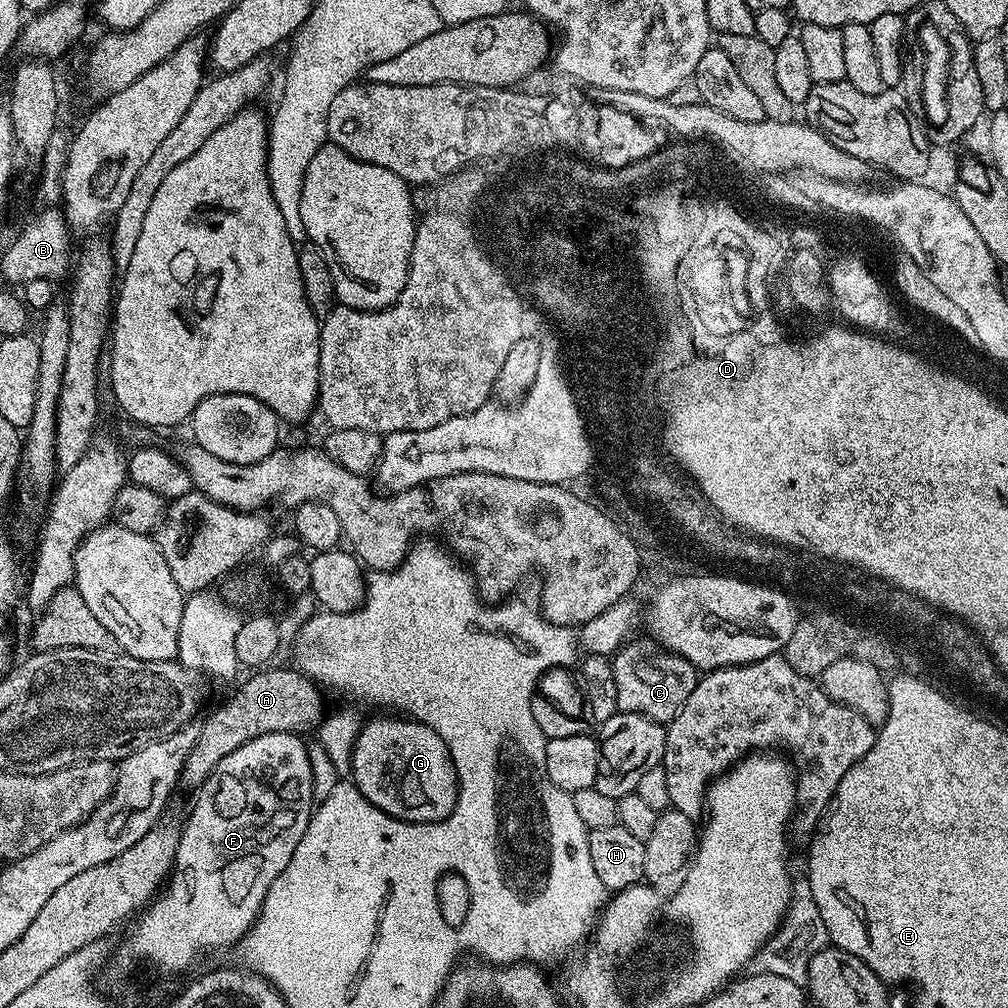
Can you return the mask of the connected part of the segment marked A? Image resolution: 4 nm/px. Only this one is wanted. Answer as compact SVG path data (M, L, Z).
M268 666L263 670L253 671L251 675L249 675L252 677L250 677L225 704L218 705L205 720L202 720L198 740L194 742L194 748L190 750L190 754L186 758L180 771L178 784L181 789L183 787L189 788L189 790L199 788L200 785L204 783L205 778L212 773L214 766L216 766L226 754L232 754L238 746L242 746L262 734L270 734L271 732L295 732L297 734L304 734L307 728L311 728L311 730L315 729L317 725L324 720L326 716L326 709L324 710L325 693L321 691L317 685L313 684L307 676L297 672L295 667L276 667L277 666Z

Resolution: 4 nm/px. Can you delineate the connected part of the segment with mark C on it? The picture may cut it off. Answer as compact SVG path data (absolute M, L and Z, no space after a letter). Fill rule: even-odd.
M648 638L625 643L611 657L614 682L618 686L618 709L621 712L642 714L651 720L667 725L682 710L682 702L690 698L698 679L698 670L681 656L654 646Z

